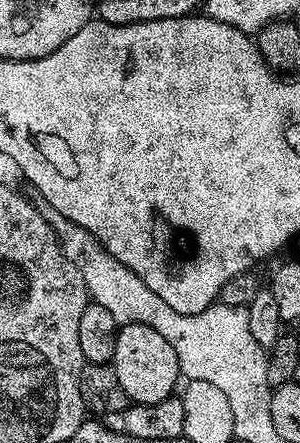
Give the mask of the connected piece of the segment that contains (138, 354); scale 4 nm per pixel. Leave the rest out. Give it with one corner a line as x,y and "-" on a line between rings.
123,323
119,326
112,366
120,380
120,389
124,389
131,404
156,405
156,401
171,398
179,386
176,349
172,349
172,345
168,345
168,341
164,341
164,337
160,337
160,333
148,325

